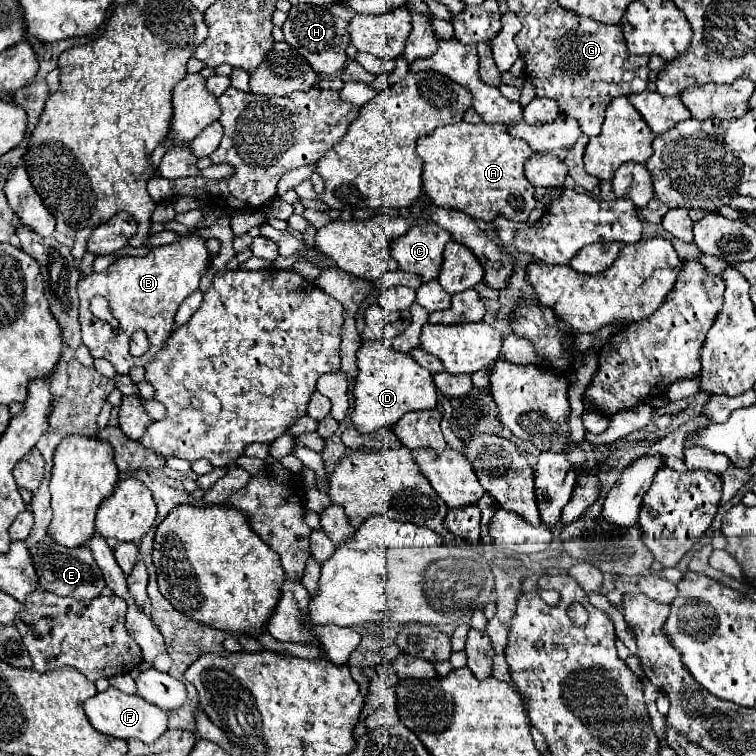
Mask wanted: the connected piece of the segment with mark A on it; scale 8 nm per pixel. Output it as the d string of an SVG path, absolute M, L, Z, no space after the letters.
M451 124L417 140L423 160L423 190L435 206L461 210L475 220L491 224L497 216L527 222L533 212L535 188L525 178L525 160L535 152L521 138L513 138L503 124Z

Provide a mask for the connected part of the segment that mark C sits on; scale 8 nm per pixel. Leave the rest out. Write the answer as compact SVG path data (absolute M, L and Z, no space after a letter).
M417 224L397 240L393 240L393 258L399 270L421 276L423 282L435 280L441 272L443 248L451 240L451 234L437 224Z

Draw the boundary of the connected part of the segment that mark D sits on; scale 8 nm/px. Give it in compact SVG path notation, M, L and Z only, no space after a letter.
M363 342L357 350L357 368L359 374L353 384L355 408L351 420L359 432L371 434L383 428L393 428L407 412L437 408L437 390L431 372L419 366L409 354L395 352L389 342Z

